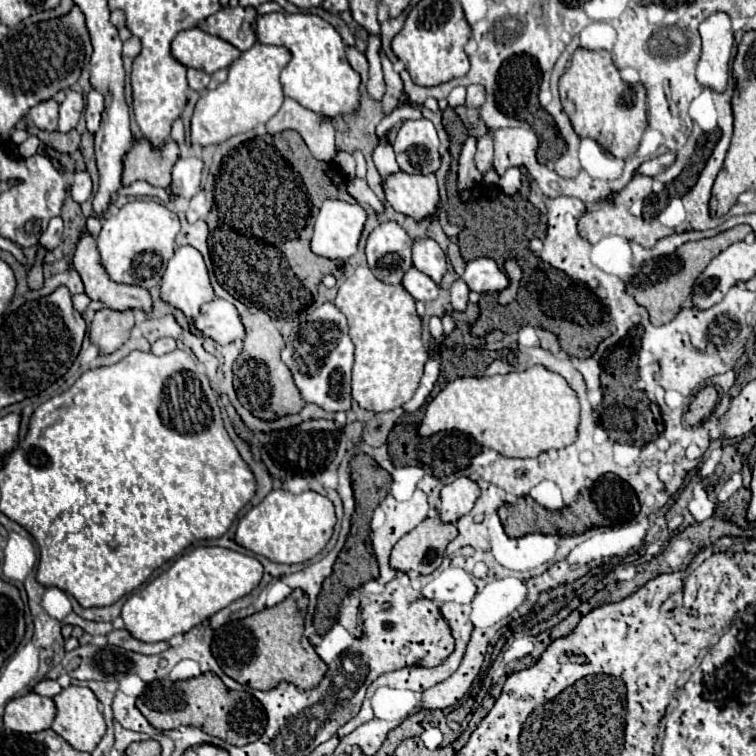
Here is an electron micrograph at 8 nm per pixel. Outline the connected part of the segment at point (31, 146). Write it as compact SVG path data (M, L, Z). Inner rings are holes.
M30 136L26 142L22 142L22 144L18 146L18 150L20 150L20 154L22 154L24 158L28 158L28 156L38 154L38 146L40 146L40 140L38 140L36 136Z

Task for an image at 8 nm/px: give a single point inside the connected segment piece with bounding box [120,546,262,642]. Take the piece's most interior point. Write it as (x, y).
(198, 584)

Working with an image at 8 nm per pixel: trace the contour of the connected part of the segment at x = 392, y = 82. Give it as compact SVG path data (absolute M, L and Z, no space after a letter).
M380 52L382 56L382 68L384 68L384 80L386 80L386 94L382 98L384 104L384 112L390 114L392 112L392 98L400 98L402 96L402 80L400 76L392 70L392 62Z

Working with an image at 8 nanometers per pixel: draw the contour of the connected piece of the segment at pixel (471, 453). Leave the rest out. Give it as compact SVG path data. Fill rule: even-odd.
M398 424L392 428L388 436L388 454L392 458L394 466L422 466L430 470L434 476L444 476L450 478L464 470L470 460L480 452L480 446L462 432L438 432L434 436L422 438L416 434L416 426L412 424Z

